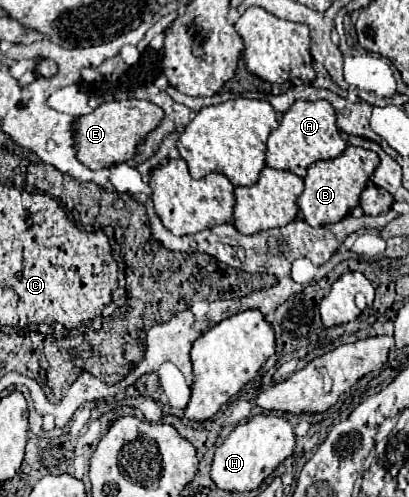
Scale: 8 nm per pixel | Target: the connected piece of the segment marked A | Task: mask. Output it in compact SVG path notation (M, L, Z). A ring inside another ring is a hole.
M296 100L280 118L280 126L270 132L266 144L266 164L276 170L288 170L296 176L306 176L306 168L316 160L336 158L344 152L346 142L336 128L334 108L326 100Z

